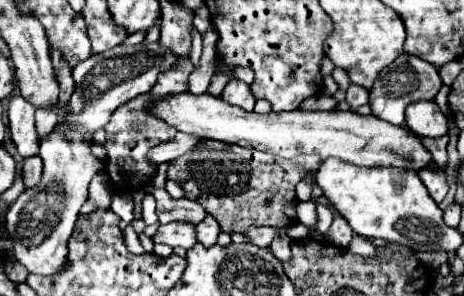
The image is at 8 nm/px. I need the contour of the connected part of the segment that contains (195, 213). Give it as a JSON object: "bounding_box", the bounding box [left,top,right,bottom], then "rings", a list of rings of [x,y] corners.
{"bounding_box":[146,162,207,224],"rings":[[[167,162],[158,166],[157,175],[147,185],[149,187],[146,189],[157,200],[159,222],[161,224],[169,224],[169,222],[199,224],[207,216],[207,212],[205,212],[205,208],[201,204],[197,204],[193,200],[187,200],[187,198],[175,200],[175,198],[169,196],[169,192],[165,188],[168,166]]]}

